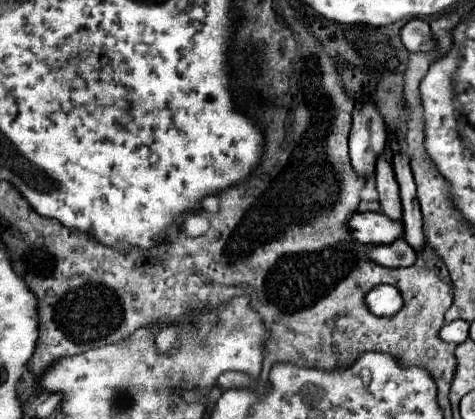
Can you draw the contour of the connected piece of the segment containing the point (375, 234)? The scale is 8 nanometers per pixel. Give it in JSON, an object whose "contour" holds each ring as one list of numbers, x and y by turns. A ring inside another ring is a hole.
{"contour":[[356,212,350,218,350,232,362,244,388,244,402,238,404,224,376,212]]}

